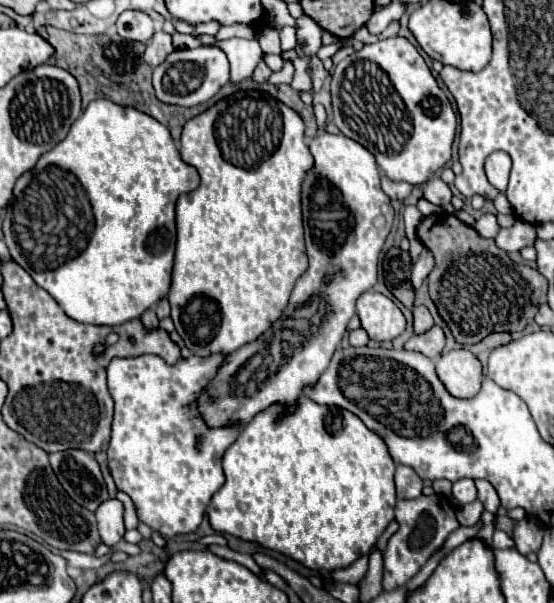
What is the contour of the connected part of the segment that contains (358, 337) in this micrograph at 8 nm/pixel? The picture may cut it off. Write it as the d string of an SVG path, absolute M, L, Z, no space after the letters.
M363 327L349 333L349 343L353 347L363 347L363 345L367 345L367 341L369 341L369 337L367 337L367 331Z

